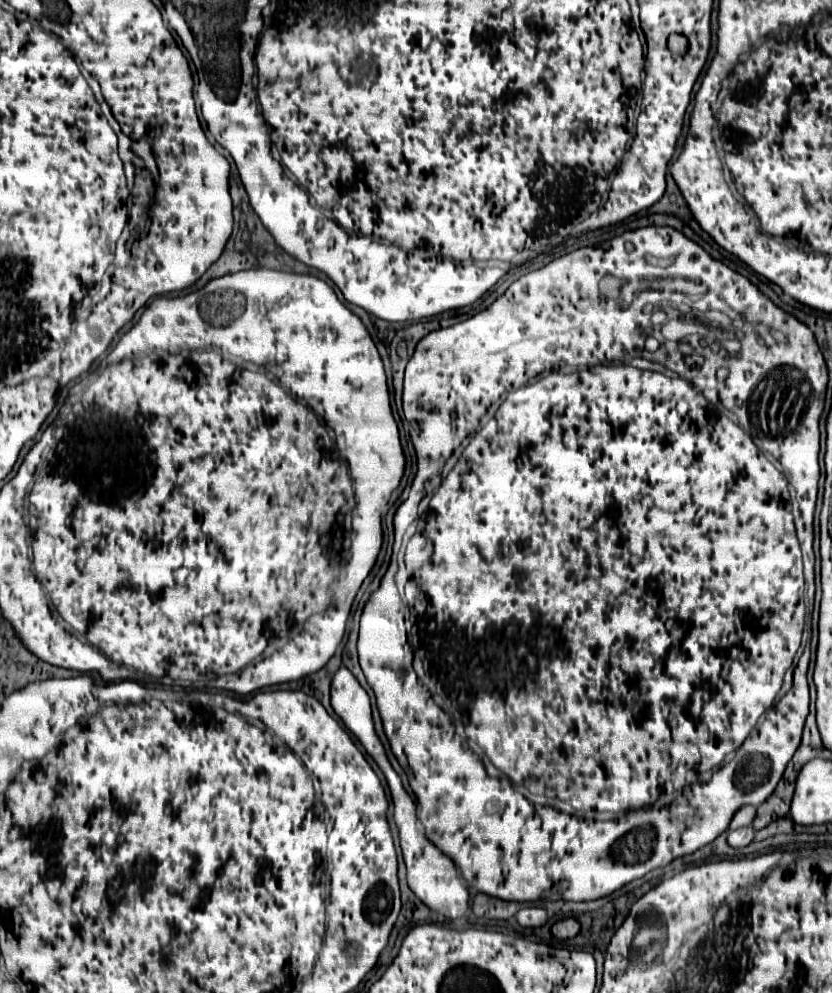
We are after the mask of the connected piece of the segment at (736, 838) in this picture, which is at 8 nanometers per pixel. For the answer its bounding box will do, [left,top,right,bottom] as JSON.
[727,826,755,848]

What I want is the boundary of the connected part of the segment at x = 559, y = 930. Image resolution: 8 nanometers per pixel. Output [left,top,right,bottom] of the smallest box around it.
[551,918,581,940]

